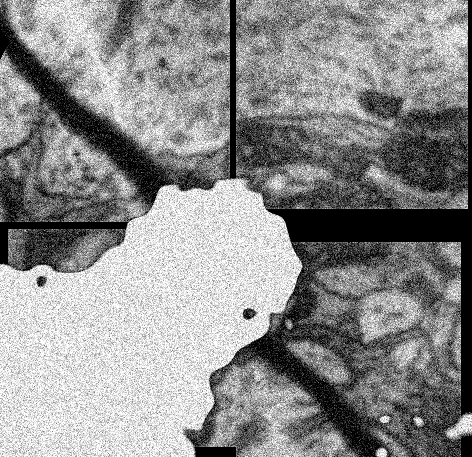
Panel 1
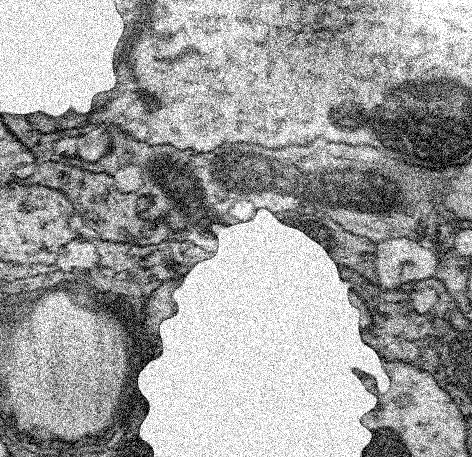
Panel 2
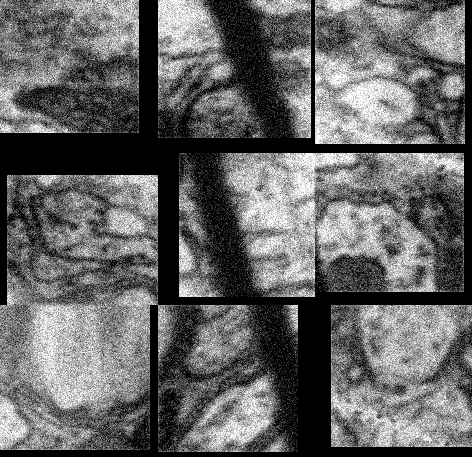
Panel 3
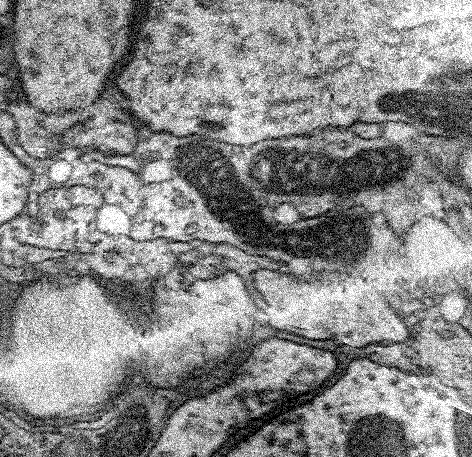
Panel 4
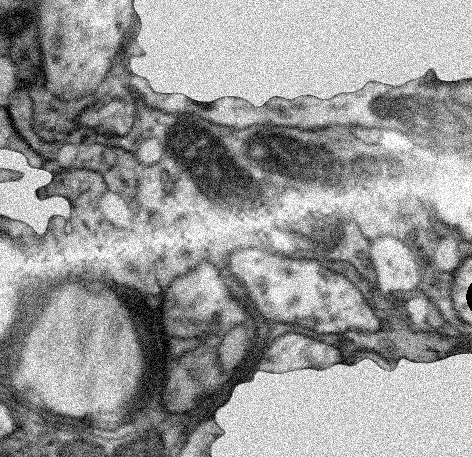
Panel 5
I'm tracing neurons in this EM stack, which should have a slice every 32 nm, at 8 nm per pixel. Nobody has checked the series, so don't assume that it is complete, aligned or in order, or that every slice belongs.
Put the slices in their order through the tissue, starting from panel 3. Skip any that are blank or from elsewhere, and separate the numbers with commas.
3, 4, 5, 1, 2

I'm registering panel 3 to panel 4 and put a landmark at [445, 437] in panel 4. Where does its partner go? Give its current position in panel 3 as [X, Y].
[428, 277]

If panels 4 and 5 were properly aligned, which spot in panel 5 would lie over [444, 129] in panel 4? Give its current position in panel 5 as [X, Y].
[434, 141]

